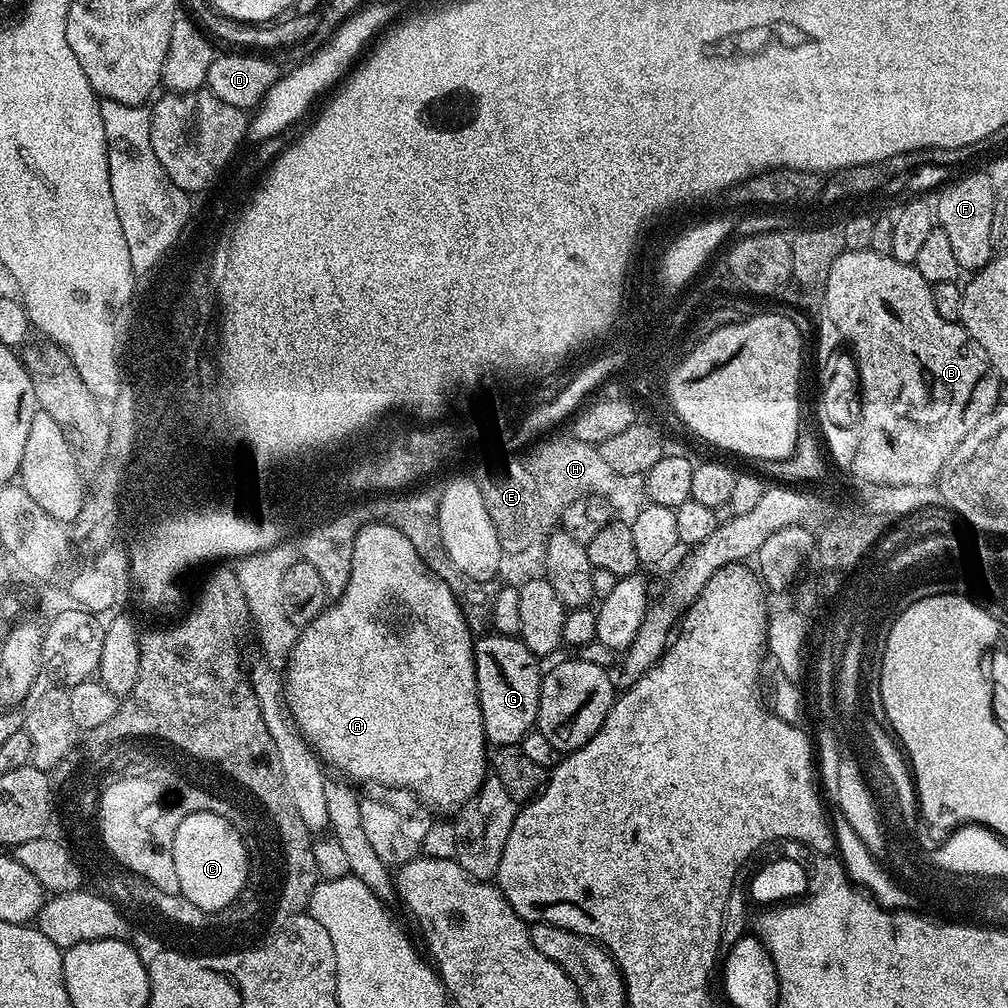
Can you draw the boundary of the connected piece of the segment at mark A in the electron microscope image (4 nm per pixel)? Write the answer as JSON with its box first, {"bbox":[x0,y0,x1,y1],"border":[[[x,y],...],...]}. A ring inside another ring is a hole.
{"bbox":[283,523,490,813],"border":[[[368,523],[356,532],[353,542],[356,551],[355,575],[352,584],[346,586],[340,597],[333,599],[318,618],[299,629],[292,652],[289,654],[286,671],[283,673],[284,701],[296,724],[296,729],[308,741],[309,747],[320,757],[325,765],[333,764],[341,777],[360,784],[384,784],[385,789],[407,790],[417,797],[421,805],[440,812],[455,813],[468,800],[474,798],[483,785],[490,768],[490,745],[484,739],[482,710],[478,702],[478,682],[474,666],[474,633],[459,601],[449,585],[428,574],[428,568],[414,550],[413,543],[402,531],[380,523]]]}

